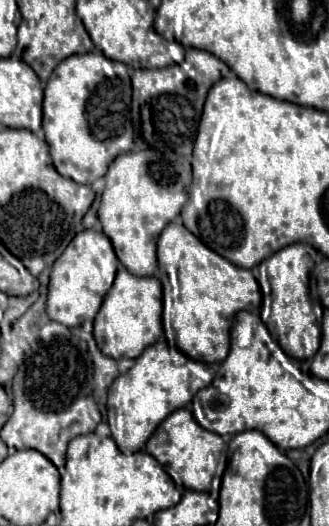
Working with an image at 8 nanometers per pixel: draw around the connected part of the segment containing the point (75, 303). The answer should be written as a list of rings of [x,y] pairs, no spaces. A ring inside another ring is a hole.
[[[84,230],[76,234],[74,240],[62,252],[62,256],[54,262],[50,272],[50,288],[48,288],[48,304],[46,304],[46,312],[50,320],[64,324],[68,328],[80,326],[86,320],[94,320],[106,292],[114,282],[116,268],[118,268],[118,258],[104,232]]]

